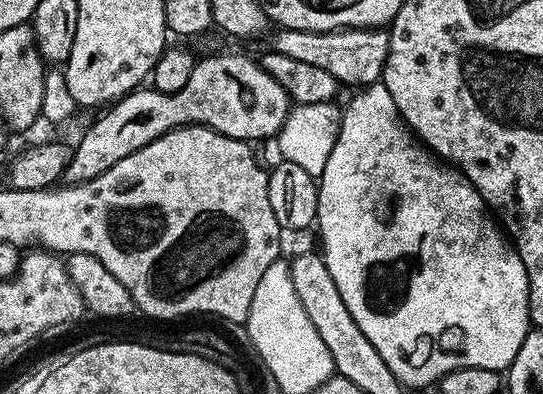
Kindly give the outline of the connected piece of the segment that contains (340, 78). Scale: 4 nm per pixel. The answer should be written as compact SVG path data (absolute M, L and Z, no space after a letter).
M345 27L341 31L279 29L276 32L274 51L325 69L325 73L329 73L329 77L333 77L341 85L347 86L348 83L351 89L362 89L383 78L391 40L386 30L378 27Z

